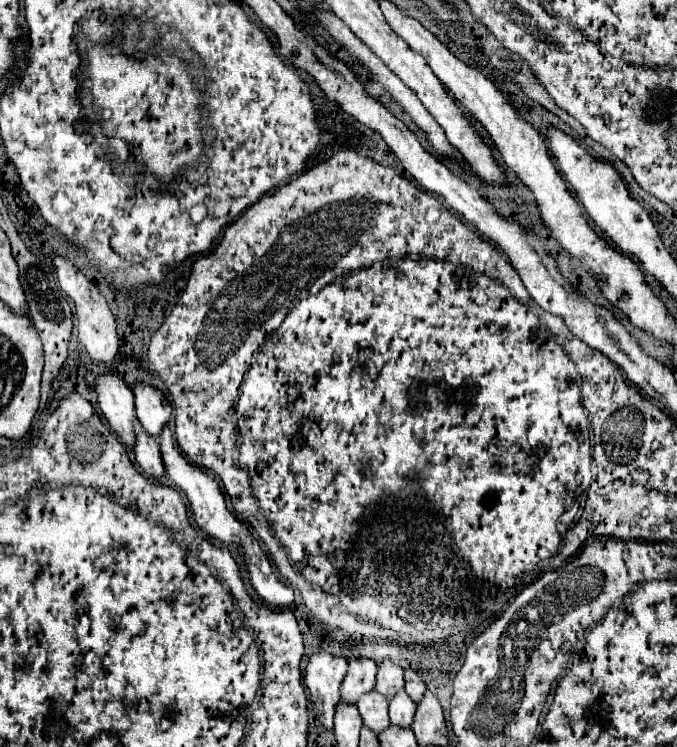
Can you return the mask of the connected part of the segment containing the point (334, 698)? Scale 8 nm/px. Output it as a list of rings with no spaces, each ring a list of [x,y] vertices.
[[[323,650],[309,658],[305,684],[311,692],[311,708],[319,712],[319,720],[325,730],[333,730],[333,716],[337,704],[341,702],[341,684],[345,674],[345,658],[337,658]]]

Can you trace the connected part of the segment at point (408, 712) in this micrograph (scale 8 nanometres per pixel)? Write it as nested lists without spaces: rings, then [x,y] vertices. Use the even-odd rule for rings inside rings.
[[[405,690],[397,692],[397,696],[389,702],[389,718],[393,726],[411,728],[411,720],[415,720],[417,704],[407,696]]]

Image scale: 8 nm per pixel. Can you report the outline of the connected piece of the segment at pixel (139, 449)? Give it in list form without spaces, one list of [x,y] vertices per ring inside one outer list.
[[[135,426],[135,434],[137,434],[137,444],[135,444],[135,460],[139,462],[141,470],[155,480],[165,480],[167,470],[165,464],[161,460],[161,452],[159,452],[159,444],[155,438],[147,436],[147,432],[143,432],[141,426]]]

